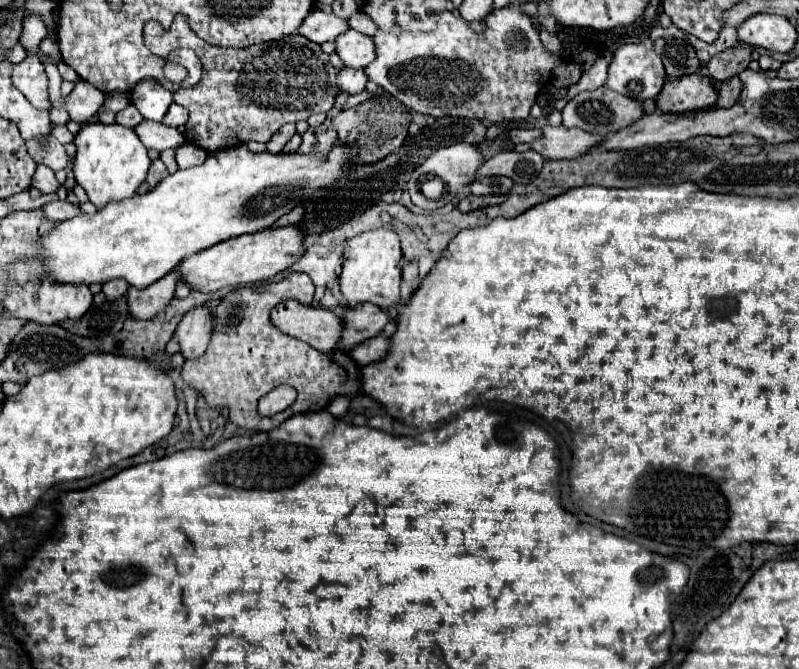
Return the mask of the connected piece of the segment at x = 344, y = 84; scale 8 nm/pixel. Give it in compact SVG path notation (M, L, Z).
M343 68L343 70L339 70L339 74L337 74L337 88L339 88L339 92L349 94L349 96L355 96L355 94L363 92L365 82L367 82L367 76L365 76L363 70Z

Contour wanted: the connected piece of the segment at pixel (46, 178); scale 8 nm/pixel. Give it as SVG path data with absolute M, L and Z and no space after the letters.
M37 166L37 172L33 176L33 188L37 188L41 194L55 194L59 190L59 182L55 178L55 172L47 166Z

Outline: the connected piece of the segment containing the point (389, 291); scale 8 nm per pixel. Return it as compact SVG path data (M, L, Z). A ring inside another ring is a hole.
M377 228L377 230L363 232L363 234L347 240L343 258L345 258L345 262L343 262L343 272L339 276L339 286L341 286L341 294L345 296L349 308L371 302L371 304L377 304L387 310L387 308L399 304L403 256L401 256L401 248L399 248L399 238L393 230Z

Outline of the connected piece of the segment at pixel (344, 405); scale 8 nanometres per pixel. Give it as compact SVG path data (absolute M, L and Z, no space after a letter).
M337 396L327 410L329 410L333 416L343 416L343 414L347 413L350 402L351 400L345 396Z

